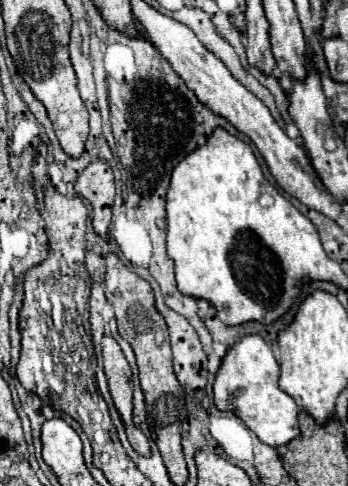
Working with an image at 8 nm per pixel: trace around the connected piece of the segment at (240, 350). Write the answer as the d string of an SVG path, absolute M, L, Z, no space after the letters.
M252 334L236 342L224 356L214 380L214 404L218 410L234 412L266 446L278 448L288 444L300 434L298 430L298 406L278 388L280 366L272 354L268 342L262 336Z

